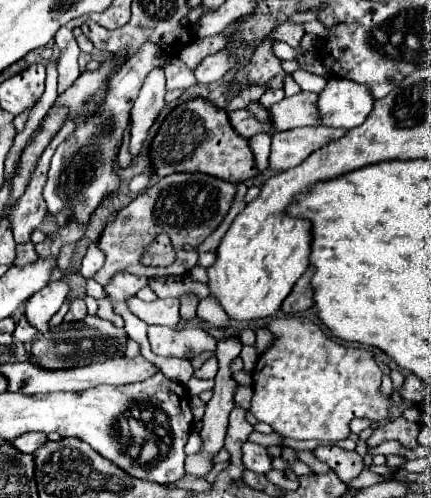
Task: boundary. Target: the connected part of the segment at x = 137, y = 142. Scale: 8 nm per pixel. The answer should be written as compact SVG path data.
M155 68L145 78L145 84L139 92L139 98L131 110L131 140L129 140L129 154L135 160L137 154L143 150L147 140L149 128L159 118L159 112L165 108L165 74L161 68Z

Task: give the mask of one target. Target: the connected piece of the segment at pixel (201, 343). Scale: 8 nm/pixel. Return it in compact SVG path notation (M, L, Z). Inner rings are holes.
M181 322L177 330L165 326L149 326L151 352L157 356L183 358L187 352L197 356L203 350L215 350L215 338L209 336L197 322Z

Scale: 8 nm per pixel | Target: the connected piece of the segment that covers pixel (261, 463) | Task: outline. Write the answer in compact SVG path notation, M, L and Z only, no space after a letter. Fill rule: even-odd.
M251 442L243 444L243 464L247 470L259 472L259 474L267 474L273 470L271 458L267 456L267 450L263 446L251 444Z

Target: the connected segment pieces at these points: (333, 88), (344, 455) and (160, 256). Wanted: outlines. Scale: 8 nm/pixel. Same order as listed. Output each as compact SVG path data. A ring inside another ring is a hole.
M329 80L317 102L321 124L345 130L363 124L373 104L375 98L371 96L371 90L353 80Z
M321 446L315 450L315 456L329 464L331 470L337 472L337 476L345 482L353 480L363 470L363 460L356 451L343 450L339 446Z
M159 234L155 236L155 240L147 246L141 264L145 266L169 266L175 260L175 252L171 248L169 236L167 234Z

